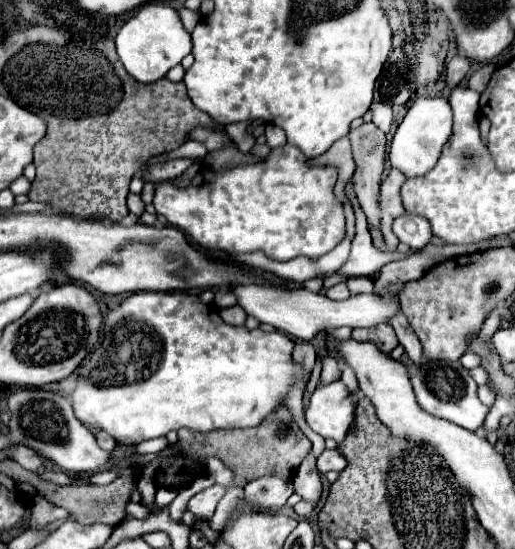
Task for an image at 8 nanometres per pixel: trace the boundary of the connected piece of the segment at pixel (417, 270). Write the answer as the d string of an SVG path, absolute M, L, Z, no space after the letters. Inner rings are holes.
M487 239L487 241L471 243L471 245L447 245L447 247L429 245L419 255L411 255L411 257L405 257L401 261L387 263L385 267L381 267L381 273L375 279L375 293L385 295L383 287L387 287L389 283L403 283L403 281L421 279L421 275L425 273L427 267L433 265L433 257L437 257L437 255L455 257L455 255L463 255L463 253L475 253L475 251L481 251L481 247L487 245L489 241L495 241L495 239Z

